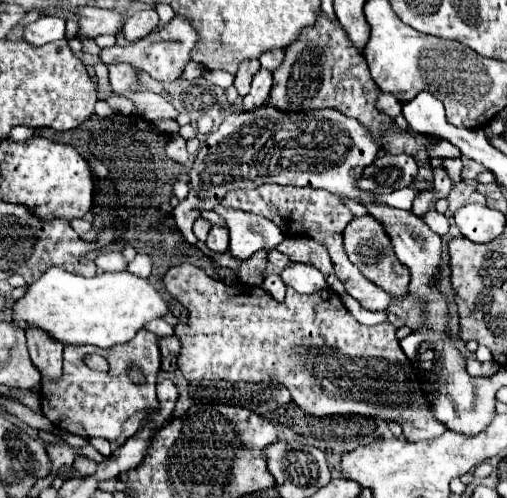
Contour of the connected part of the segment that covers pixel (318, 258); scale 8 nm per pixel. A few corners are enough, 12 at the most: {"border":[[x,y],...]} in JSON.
{"border":[[284,239],[276,249],[294,263],[316,267],[338,295],[338,283],[326,247],[314,239]]}

